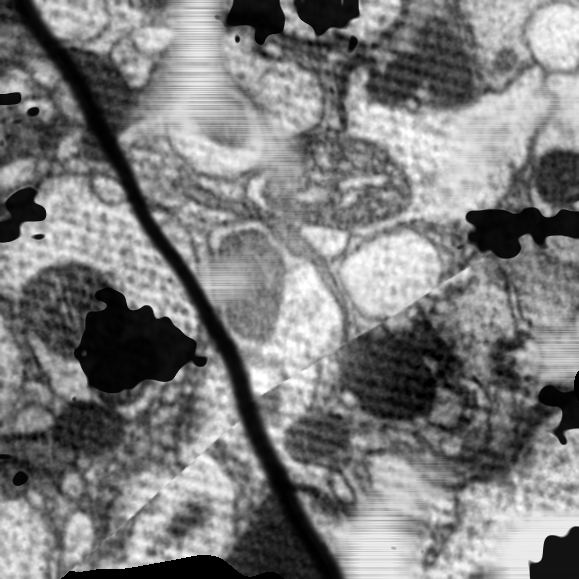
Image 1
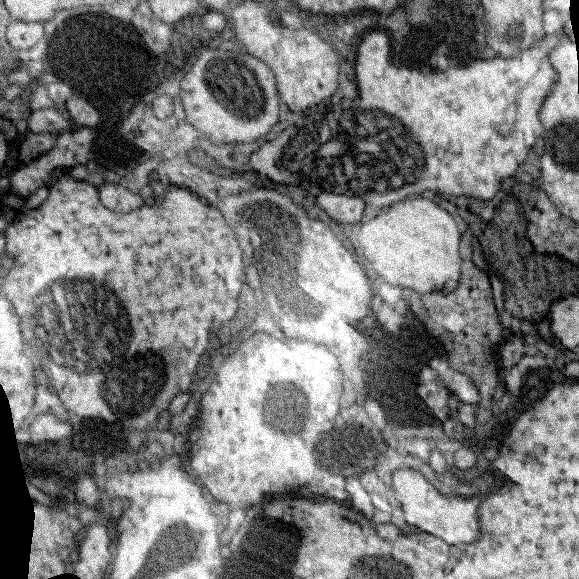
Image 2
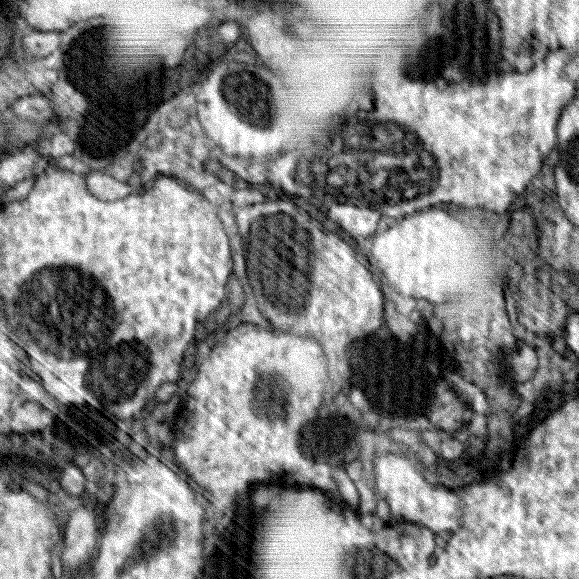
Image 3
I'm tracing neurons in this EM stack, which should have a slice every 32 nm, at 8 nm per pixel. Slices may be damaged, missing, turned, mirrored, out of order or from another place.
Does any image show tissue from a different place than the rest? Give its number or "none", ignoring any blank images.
none

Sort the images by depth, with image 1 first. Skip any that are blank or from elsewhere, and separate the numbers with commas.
1, 3, 2

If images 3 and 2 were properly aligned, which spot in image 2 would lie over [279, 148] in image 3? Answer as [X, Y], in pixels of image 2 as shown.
[265, 137]

